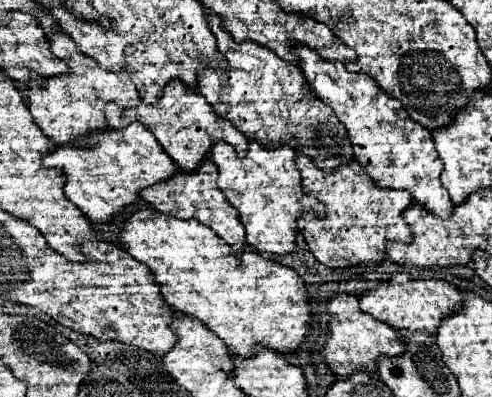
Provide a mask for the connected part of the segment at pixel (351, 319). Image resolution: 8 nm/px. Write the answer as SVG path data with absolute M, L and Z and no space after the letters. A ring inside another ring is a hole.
M347 293L333 295L327 301L327 313L331 317L331 321L327 325L329 335L321 349L321 355L337 377L349 377L351 373L355 373L359 369L373 373L377 369L377 365L375 365L377 357L381 357L381 355L393 357L393 355L403 353L403 343L401 343L401 337L397 335L397 331L389 329L389 325L385 325L383 321L369 317L369 313L361 311L355 295L347 295Z

